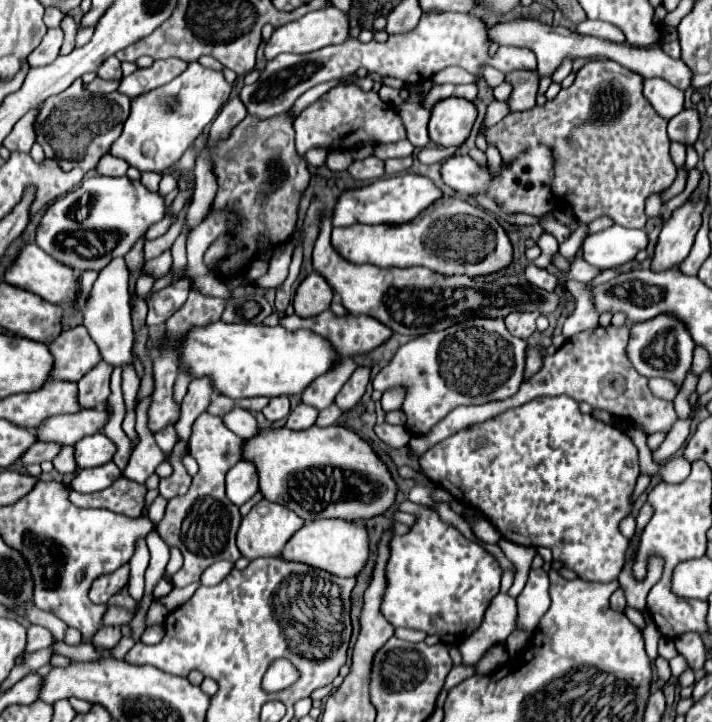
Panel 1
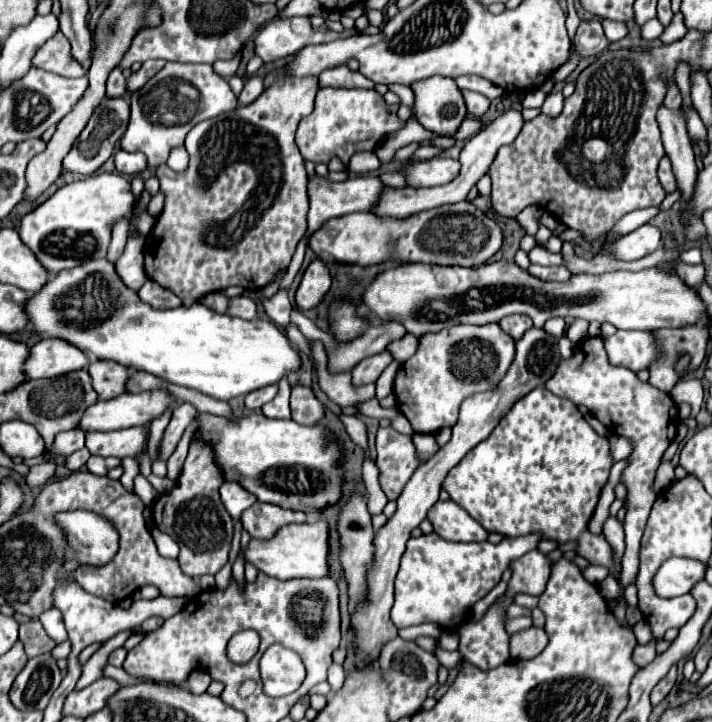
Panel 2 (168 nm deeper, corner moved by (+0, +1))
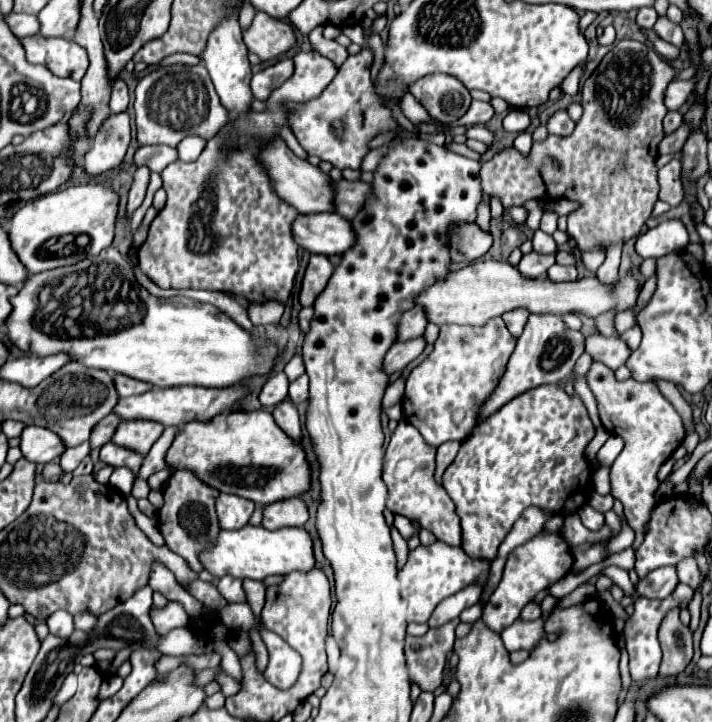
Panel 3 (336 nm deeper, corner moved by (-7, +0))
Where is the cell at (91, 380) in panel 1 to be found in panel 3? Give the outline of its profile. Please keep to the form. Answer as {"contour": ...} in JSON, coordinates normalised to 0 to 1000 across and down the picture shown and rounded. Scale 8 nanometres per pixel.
{"contour":[[[159,518],[159,526],[162,526],[162,537],[164,537],[164,543],[167,543],[167,551],[201,546],[201,543],[206,543],[206,540],[215,537],[215,535],[206,532],[206,529],[184,526],[181,521],[167,521],[167,518]]]}

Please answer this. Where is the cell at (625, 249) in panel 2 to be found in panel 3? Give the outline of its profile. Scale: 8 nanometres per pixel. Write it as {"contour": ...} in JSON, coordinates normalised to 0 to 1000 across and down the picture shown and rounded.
{"contour":[[[931,305],[926,313],[906,319],[895,330],[892,346],[900,357],[928,357],[965,338],[968,327],[962,313],[954,305]]]}

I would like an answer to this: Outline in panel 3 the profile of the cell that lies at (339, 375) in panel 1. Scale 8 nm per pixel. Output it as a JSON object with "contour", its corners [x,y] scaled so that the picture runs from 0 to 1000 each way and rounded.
{"contour":[[[583,424],[572,432],[566,432],[566,438],[560,440],[560,449],[558,449],[558,474],[594,465],[597,452],[600,452],[600,440],[597,440],[591,427]]]}

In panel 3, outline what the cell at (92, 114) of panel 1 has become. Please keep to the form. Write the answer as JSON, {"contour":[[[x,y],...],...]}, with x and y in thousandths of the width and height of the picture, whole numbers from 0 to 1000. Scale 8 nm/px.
{"contour":[[[153,158],[150,166],[145,166],[139,183],[131,191],[131,199],[117,219],[117,235],[125,244],[139,244],[162,230],[170,227],[178,202],[184,194],[184,175],[181,175],[181,158]]]}

